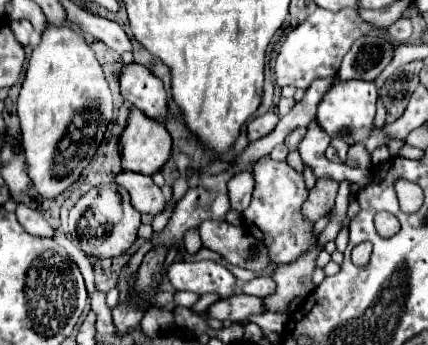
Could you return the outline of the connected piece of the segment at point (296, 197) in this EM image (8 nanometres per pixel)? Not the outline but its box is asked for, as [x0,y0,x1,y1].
[242,156,318,264]

